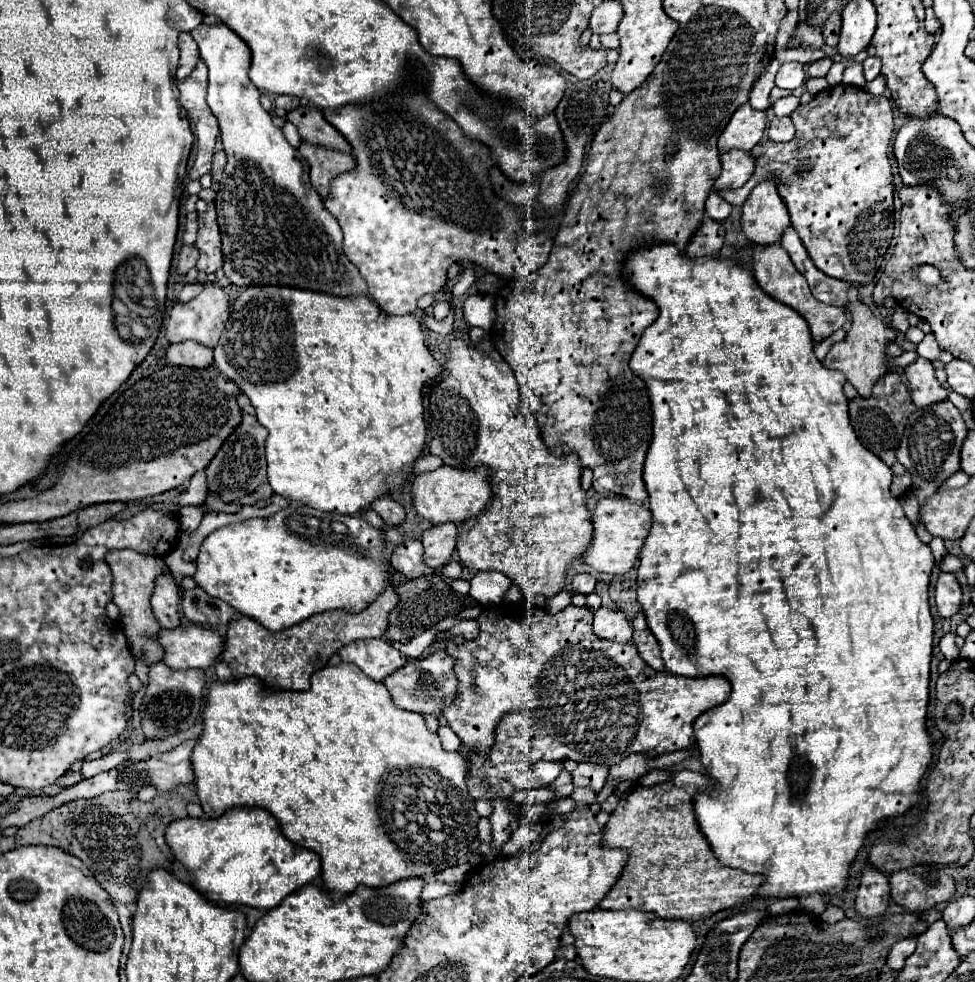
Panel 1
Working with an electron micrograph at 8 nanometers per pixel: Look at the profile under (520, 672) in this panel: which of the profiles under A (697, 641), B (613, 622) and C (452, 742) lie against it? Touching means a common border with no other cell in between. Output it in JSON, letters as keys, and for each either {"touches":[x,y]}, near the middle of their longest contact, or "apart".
{"A":{"touches":[709,709]},"B":{"touches":[605,639]},"C":{"touches":[456,735]}}

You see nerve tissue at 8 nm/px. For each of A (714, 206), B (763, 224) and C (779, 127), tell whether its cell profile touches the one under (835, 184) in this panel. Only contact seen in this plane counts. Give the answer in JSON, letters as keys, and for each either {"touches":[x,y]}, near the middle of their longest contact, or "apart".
{"A":{"touches":[723,199]},"B":{"touches":[777,194]},"C":{"touches":[791,139]}}

